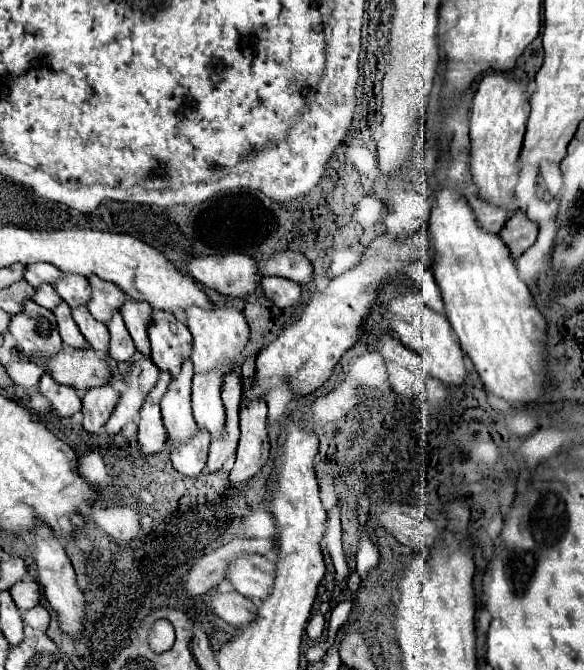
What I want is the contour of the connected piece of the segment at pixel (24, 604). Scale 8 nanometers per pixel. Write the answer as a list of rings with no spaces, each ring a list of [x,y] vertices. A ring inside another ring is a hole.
[[[23,578],[9,592],[11,592],[19,610],[29,610],[35,604],[39,604],[39,584],[31,578]]]

